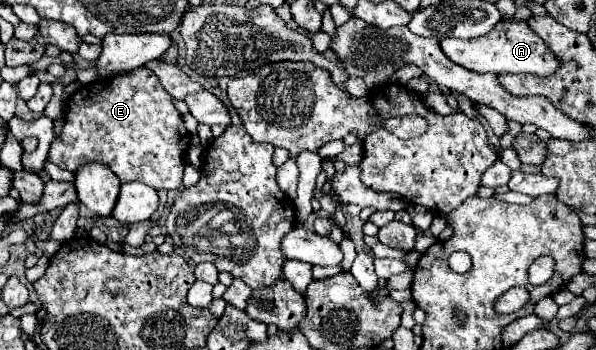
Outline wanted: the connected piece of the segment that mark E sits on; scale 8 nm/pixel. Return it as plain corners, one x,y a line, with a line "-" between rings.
139,67
131,71
125,77
113,77
103,81
93,81
87,85
81,85
69,99
65,109
65,125
59,135
51,141
51,149
47,159
61,169
75,171
81,163
105,163
119,179
121,183
127,181
141,181
153,189
165,189
165,191
177,191
183,187
183,155
185,149
189,149
189,133
183,125
181,113
173,107
171,95
161,87
159,79
147,71
145,67

